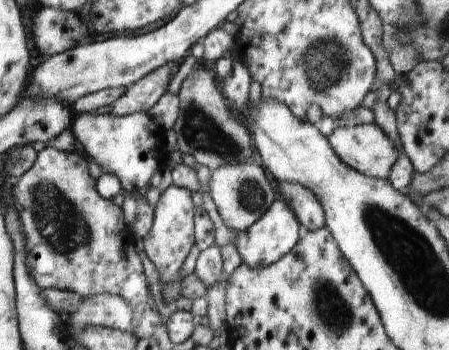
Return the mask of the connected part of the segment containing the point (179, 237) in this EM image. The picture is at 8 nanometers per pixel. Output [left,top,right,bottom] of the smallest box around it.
[142,184,194,305]

